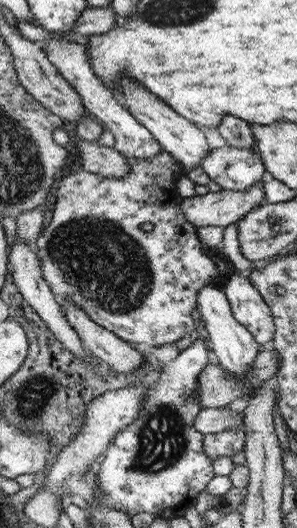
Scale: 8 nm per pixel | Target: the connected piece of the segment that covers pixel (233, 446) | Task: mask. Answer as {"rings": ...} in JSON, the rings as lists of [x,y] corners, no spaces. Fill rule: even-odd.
{"rings":[[[225,430],[216,434],[207,434],[203,442],[211,462],[220,457],[232,458],[234,454],[241,453],[246,445],[246,432],[244,430]]]}

